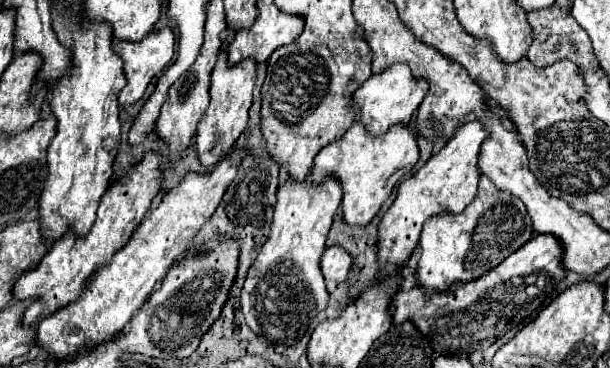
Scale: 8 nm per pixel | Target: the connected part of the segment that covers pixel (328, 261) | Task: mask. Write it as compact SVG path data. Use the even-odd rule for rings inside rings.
M331 246L323 254L321 270L323 270L323 276L325 276L327 282L341 284L347 278L351 264L353 264L353 256L345 248Z

